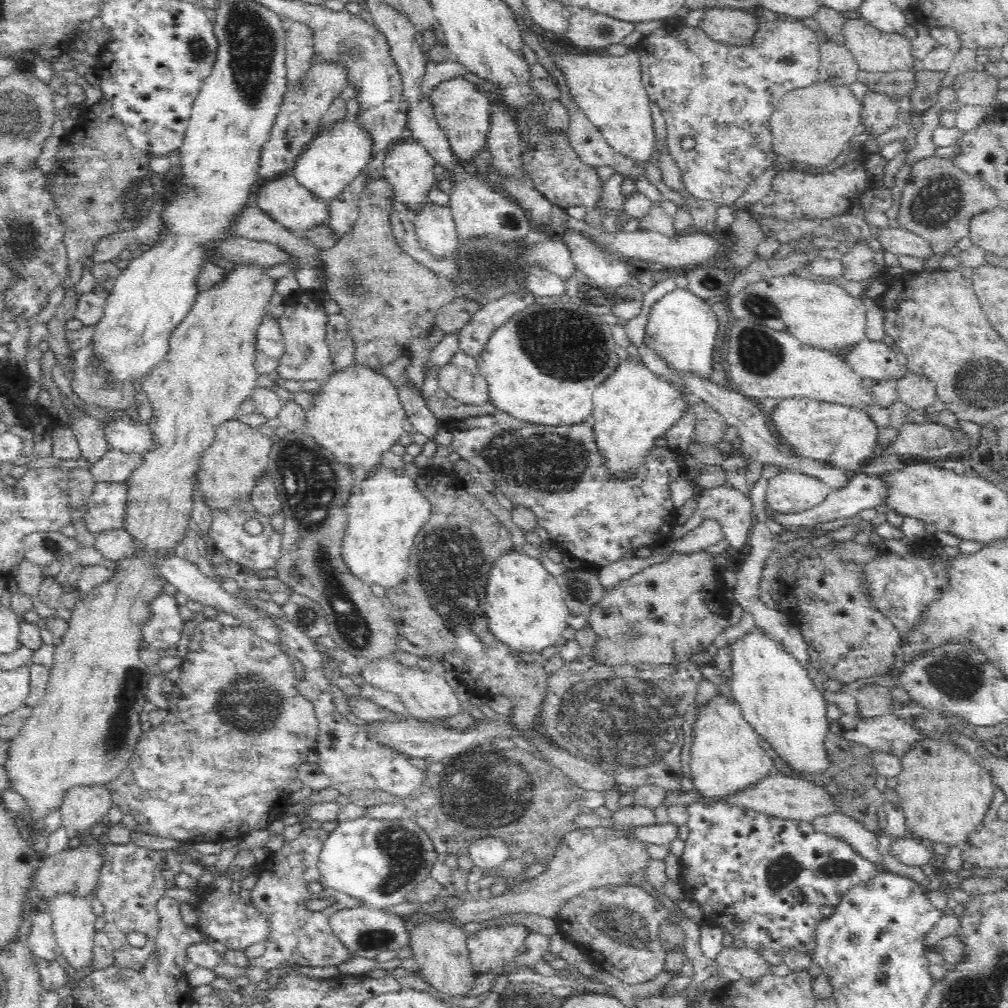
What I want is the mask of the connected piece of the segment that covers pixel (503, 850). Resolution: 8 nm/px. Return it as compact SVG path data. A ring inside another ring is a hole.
M498 837L477 840L469 848L469 857L484 874L495 874L510 859L508 845Z

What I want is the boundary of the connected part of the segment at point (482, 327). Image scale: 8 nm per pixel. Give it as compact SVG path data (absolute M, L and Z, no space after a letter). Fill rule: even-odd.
M529 291L528 294L516 292L508 298L496 300L486 307L479 308L470 323L458 334L459 350L478 358L498 328L507 324L514 314L534 303L535 297Z

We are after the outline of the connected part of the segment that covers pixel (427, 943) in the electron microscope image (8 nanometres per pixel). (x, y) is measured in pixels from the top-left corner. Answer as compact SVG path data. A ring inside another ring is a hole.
M427 916L423 923L411 928L409 932L409 946L413 957L419 964L422 980L430 984L436 992L446 996L472 996L476 979L481 972L473 965L469 949L468 932L450 921Z

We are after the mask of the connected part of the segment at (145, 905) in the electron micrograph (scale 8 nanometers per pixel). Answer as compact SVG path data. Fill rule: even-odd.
M107 840L105 852L106 860L94 895L103 902L104 931L113 946L115 962L130 967L134 962L144 963L154 950L160 922L157 902L167 897L166 890L171 888L164 878L165 855L162 851L150 850L131 841L114 844ZM130 932L142 932L148 937L147 943L140 948L130 945L126 939Z

